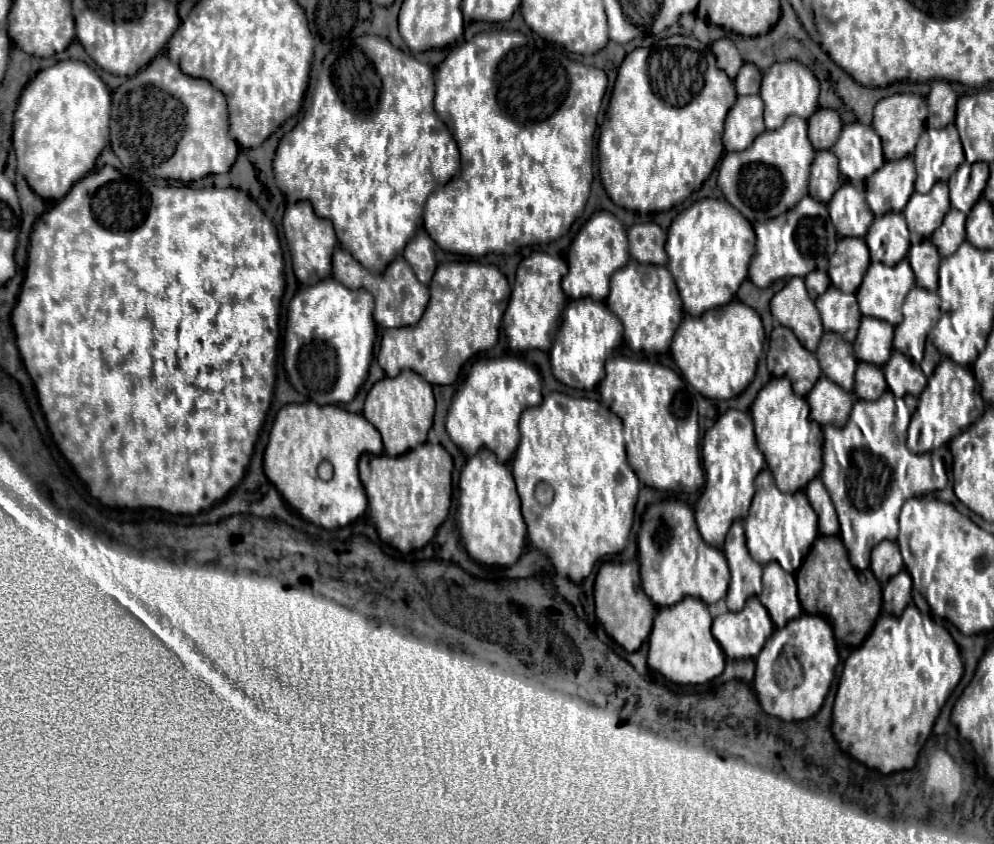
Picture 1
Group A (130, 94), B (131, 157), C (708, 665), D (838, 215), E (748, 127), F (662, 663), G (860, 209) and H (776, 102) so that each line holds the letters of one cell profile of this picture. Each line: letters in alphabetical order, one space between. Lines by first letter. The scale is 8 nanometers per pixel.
A B
C F
D G
E
H

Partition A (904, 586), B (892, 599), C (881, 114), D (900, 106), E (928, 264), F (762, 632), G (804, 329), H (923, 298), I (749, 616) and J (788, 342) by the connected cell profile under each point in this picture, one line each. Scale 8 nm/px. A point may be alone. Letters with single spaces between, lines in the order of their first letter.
A B
C D
E
F I
G
H
J

